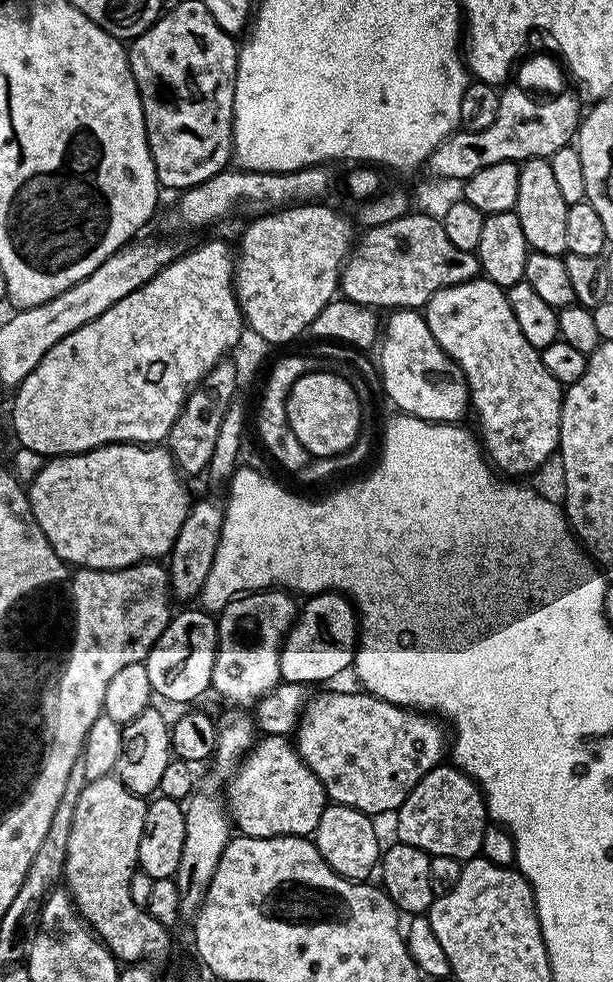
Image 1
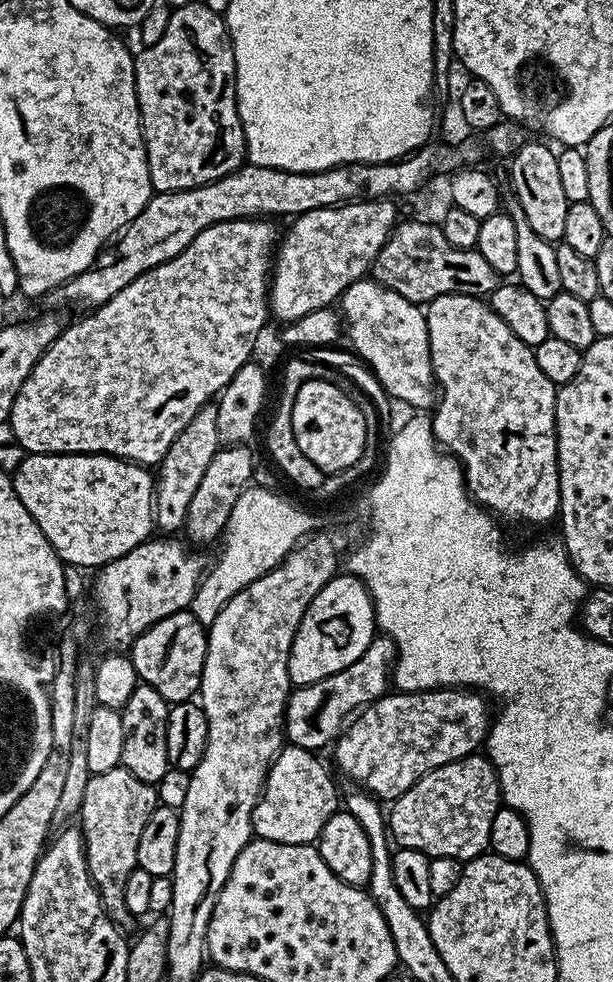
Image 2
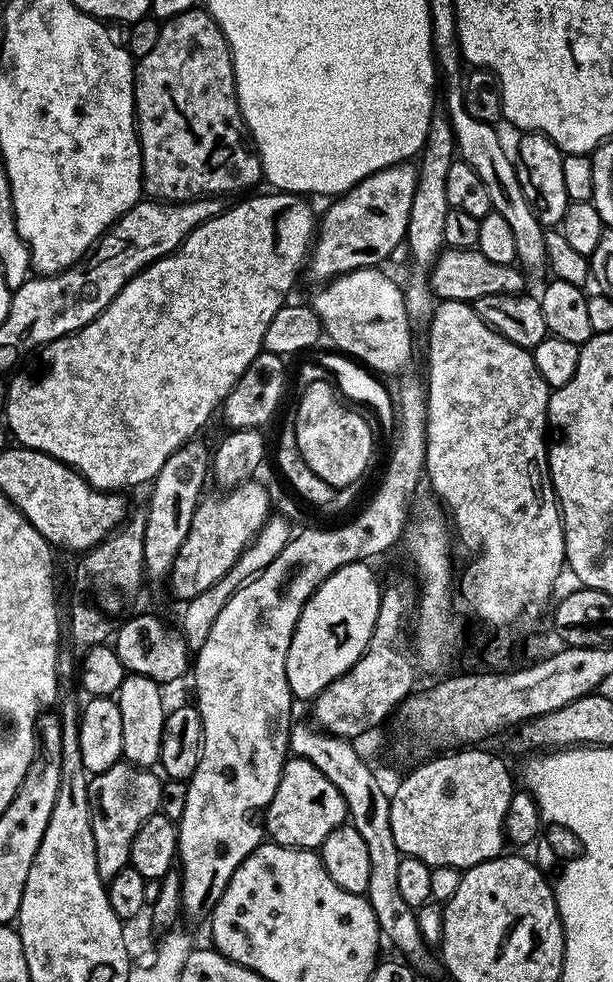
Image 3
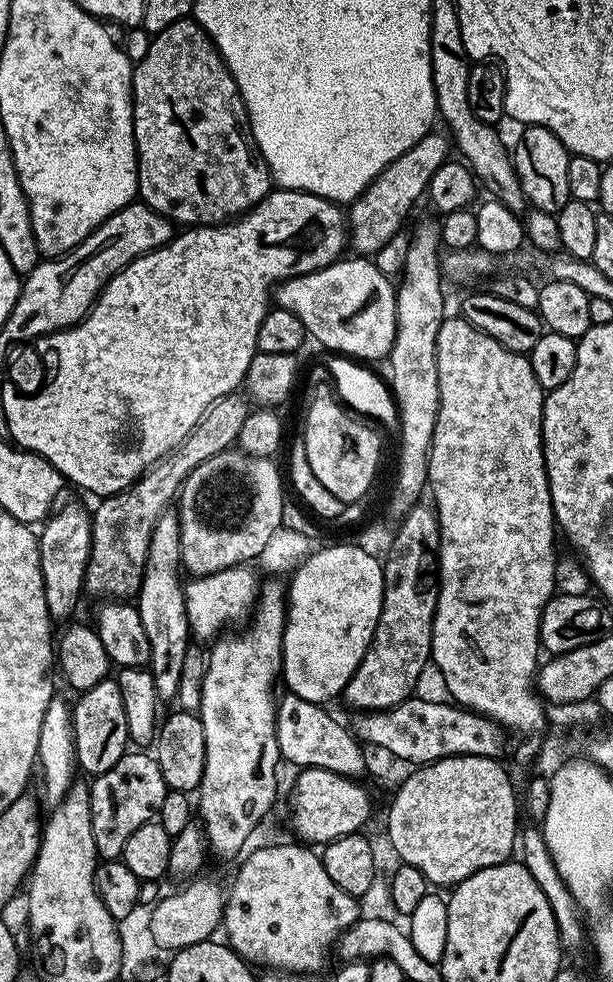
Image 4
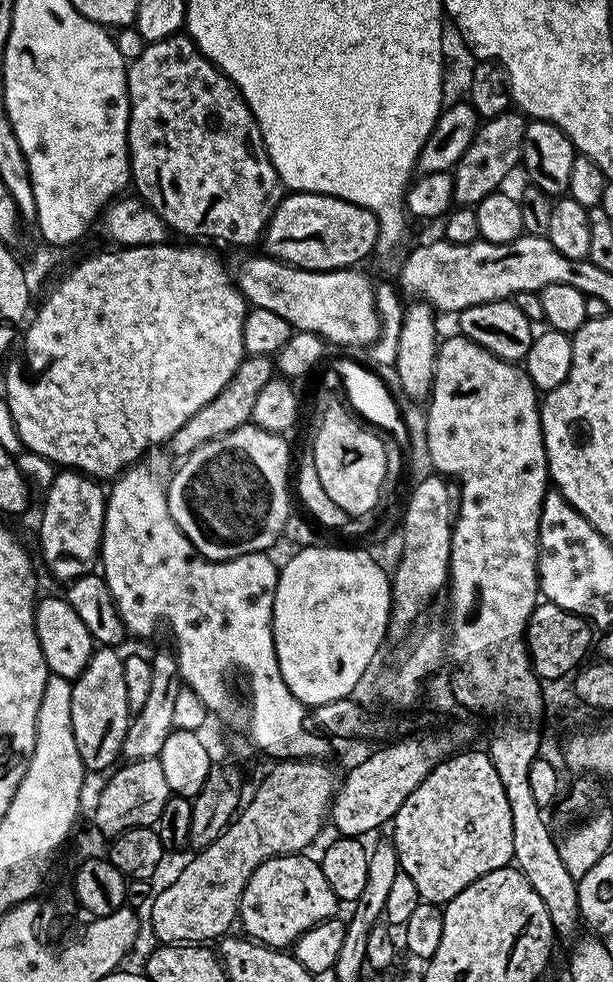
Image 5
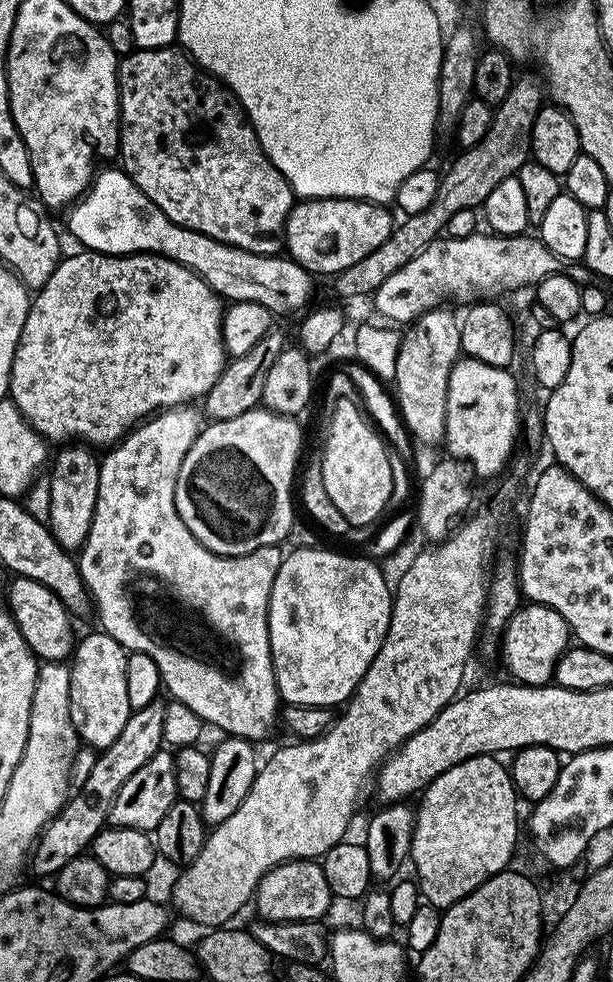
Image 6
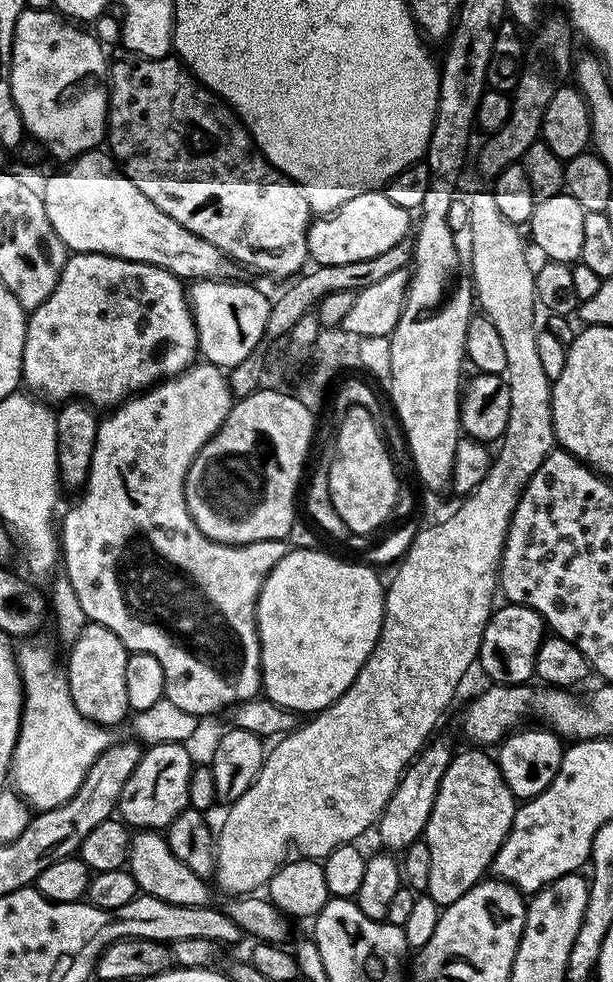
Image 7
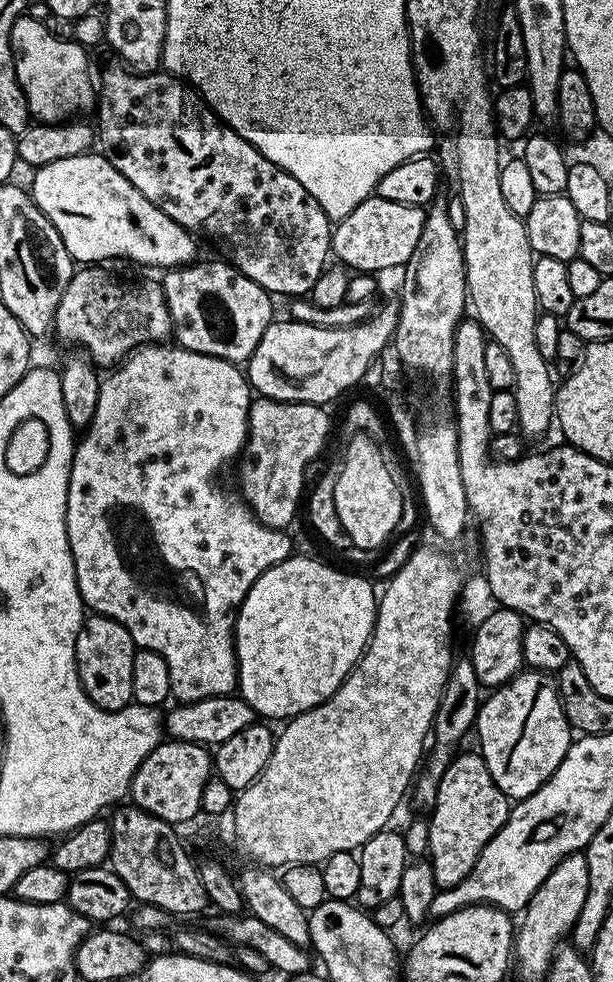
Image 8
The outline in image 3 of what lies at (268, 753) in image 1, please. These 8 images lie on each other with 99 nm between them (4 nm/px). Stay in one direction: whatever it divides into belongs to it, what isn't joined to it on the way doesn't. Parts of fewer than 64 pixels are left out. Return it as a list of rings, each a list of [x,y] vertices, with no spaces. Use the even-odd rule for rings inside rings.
[[[289,758],[284,761],[278,790],[274,790],[274,798],[262,813],[262,828],[277,844],[316,850],[335,828],[345,823],[347,815],[348,807],[342,794],[338,794],[334,782],[330,782],[318,766],[314,766],[311,760]]]

